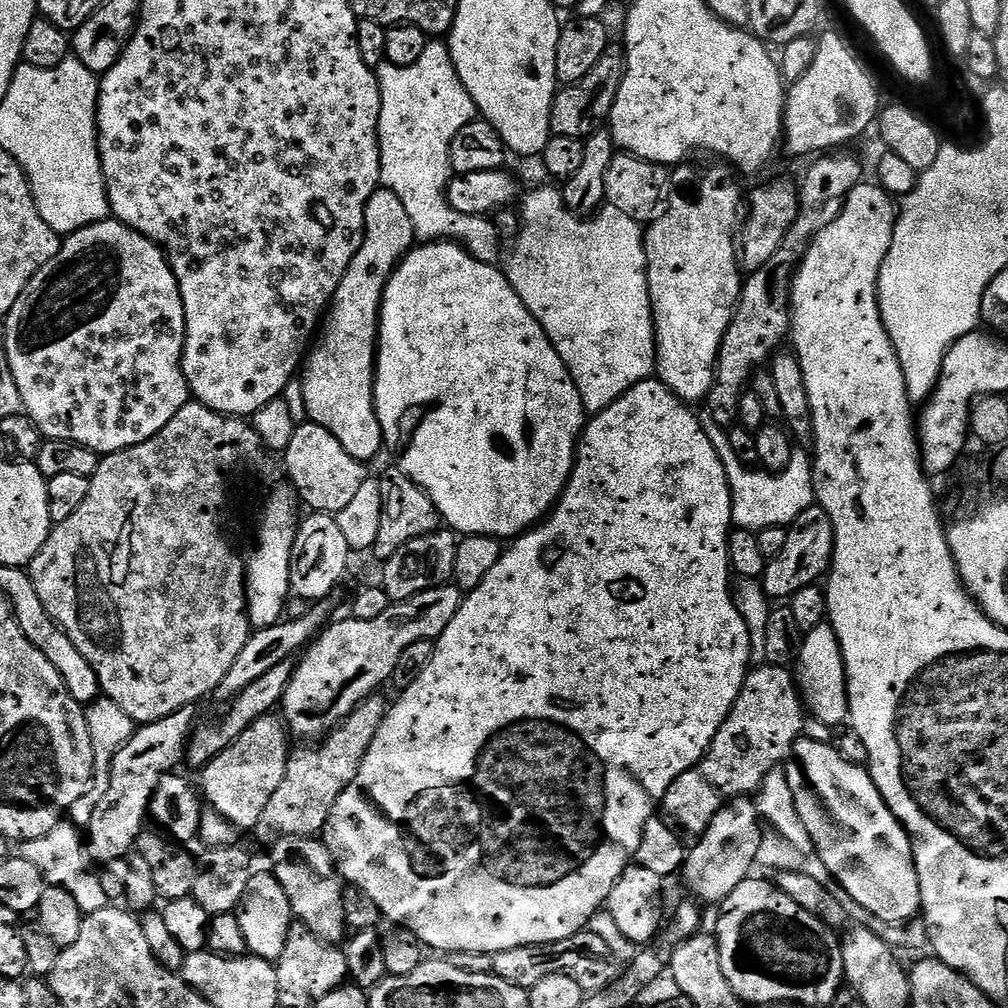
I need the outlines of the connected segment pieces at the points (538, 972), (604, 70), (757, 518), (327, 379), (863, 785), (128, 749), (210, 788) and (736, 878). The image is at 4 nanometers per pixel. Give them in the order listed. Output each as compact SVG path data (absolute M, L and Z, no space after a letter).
M587 930L576 932L570 938L559 940L556 944L545 944L530 948L515 948L514 950L498 950L497 952L454 952L450 956L458 970L466 970L474 974L490 974L510 982L510 986L522 989L533 988L542 978L550 974L567 974L570 978L580 980L583 972L591 964L604 964L613 959L610 946L598 938L598 934Z
M609 43L606 54L602 54L602 58L598 58L594 70L590 70L590 74L586 74L586 78L582 78L579 84L569 84L557 91L550 118L553 136L578 138L585 141L590 134L601 131L611 117L618 86L623 77L624 49L619 43Z
M707 408L697 411L699 425L702 426L706 438L718 450L718 458L722 458L722 466L726 466L728 485L731 488L732 523L737 528L760 531L770 526L782 525L787 527L802 514L802 510L813 507L816 491L814 490L814 478L812 477L812 457L807 451L793 451L790 458L790 466L781 472L766 472L758 468L750 467L742 463L730 450L730 438L727 431L718 426L714 416Z
M383 186L377 188L370 202L366 202L362 246L358 254L354 254L350 270L342 274L342 282L338 282L338 290L328 306L322 327L302 364L307 419L330 430L330 434L342 442L346 454L355 460L371 462L379 454L380 448L382 452L385 447L384 431L376 413L376 346L380 339L380 303L384 300L384 291L397 266L416 243L416 231L410 222L410 214L406 214L406 206L402 206L402 198Z
M801 738L794 742L786 771L798 818L818 850L818 858L846 890L848 899L887 924L917 919L921 915L920 883L912 839L886 806L867 767L842 758L831 743Z
M195 707L183 708L153 724L139 725L113 756L112 769L106 773L108 785L104 793L99 793L94 814L86 826L88 854L95 863L97 860L97 865L125 859L135 849L137 838L145 831L152 807L152 795L158 782L175 769L172 767L179 760L185 759L188 742L194 731L192 719L196 711Z
M269 714L266 716L259 716L252 725L246 730L242 730L242 734L232 744L227 744L209 764L204 765L202 775L204 777L198 780L198 788L202 793L202 822L200 823L201 841L205 840L205 845L208 848L226 848L229 846L236 846L241 843L240 840L244 835L251 833L255 829L256 823L262 818L262 810L266 810L266 806L270 803L270 798L274 794L274 790L278 790L278 786L282 786L282 778L286 774L286 766L288 765L288 758L290 755L290 747L288 748L288 740L290 741L290 733L281 717L276 714Z
M739 796L737 800L732 800L726 806L722 806L722 810L718 810L718 814L714 814L706 834L702 834L700 839L687 849L682 877L684 876L685 886L693 892L692 896L697 901L705 900L706 903L716 906L725 900L743 880L749 879L753 875L752 867L755 869L758 864L758 850L762 846L763 833L760 810L755 799Z

